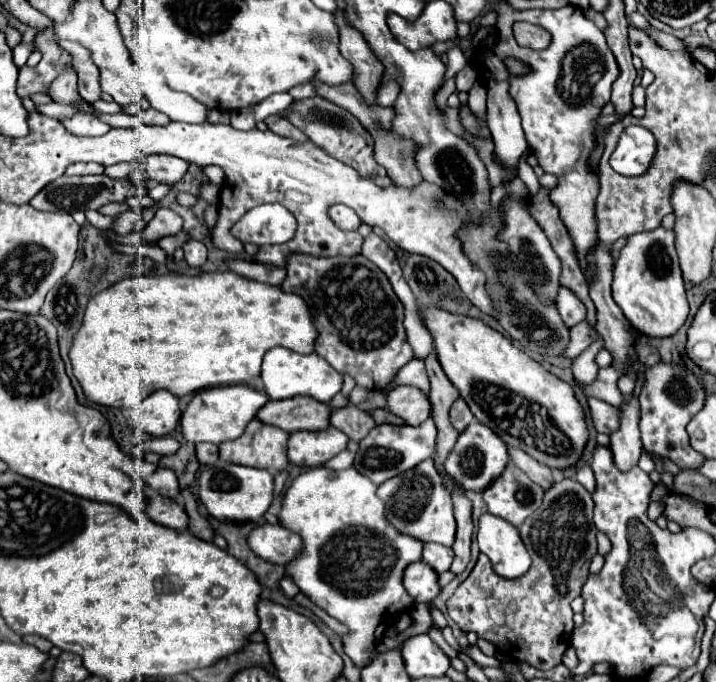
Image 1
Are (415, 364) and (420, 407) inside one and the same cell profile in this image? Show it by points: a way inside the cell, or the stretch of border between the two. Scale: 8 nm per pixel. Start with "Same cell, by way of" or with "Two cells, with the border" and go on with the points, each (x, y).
Two cells, with the border (386, 393), (390, 392), (392, 389), (395, 389), (396, 387), (407, 385), (416, 386), (418, 387), (418, 389), (422, 389), (424, 393), (429, 395)

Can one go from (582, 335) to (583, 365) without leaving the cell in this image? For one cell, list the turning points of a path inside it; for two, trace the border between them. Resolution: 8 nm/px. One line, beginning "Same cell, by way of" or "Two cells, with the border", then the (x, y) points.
Two cells, with the border (574, 360), (584, 349), (589, 347), (589, 344), (595, 341), (594, 337), (597, 334)

